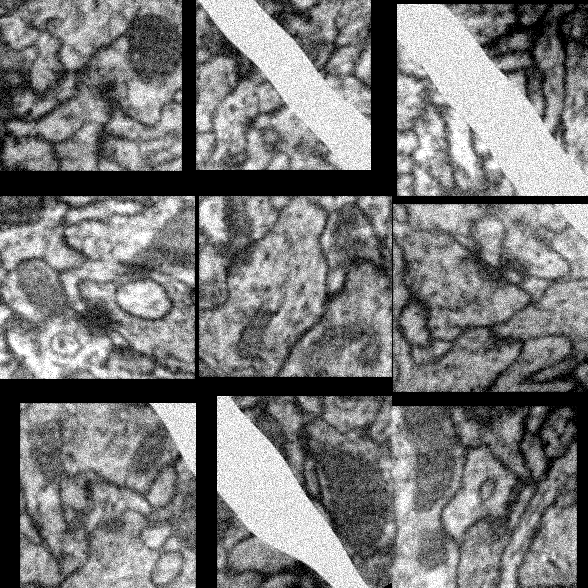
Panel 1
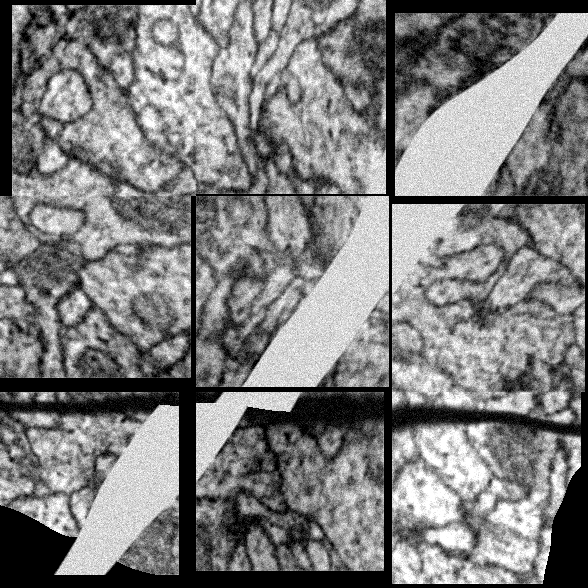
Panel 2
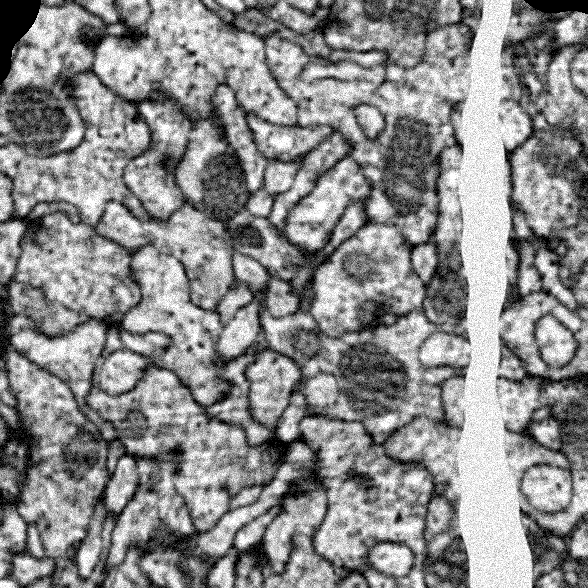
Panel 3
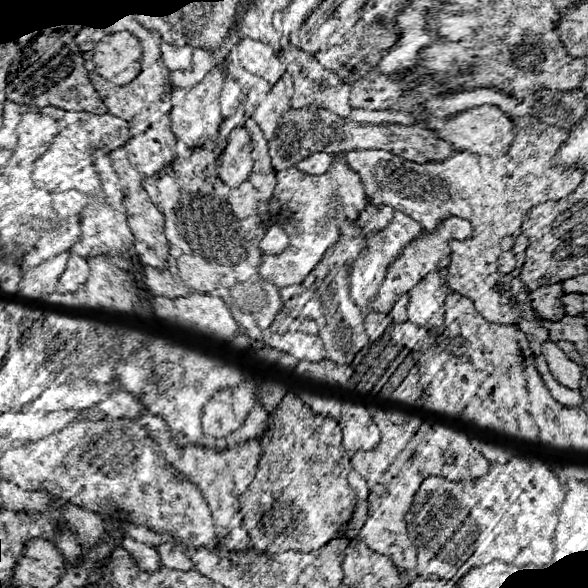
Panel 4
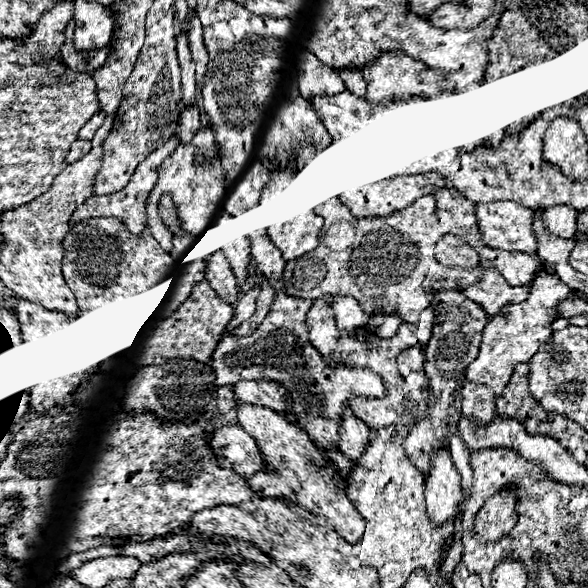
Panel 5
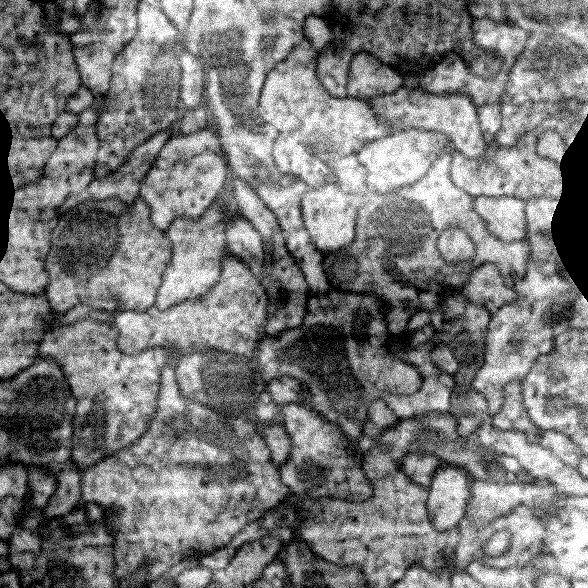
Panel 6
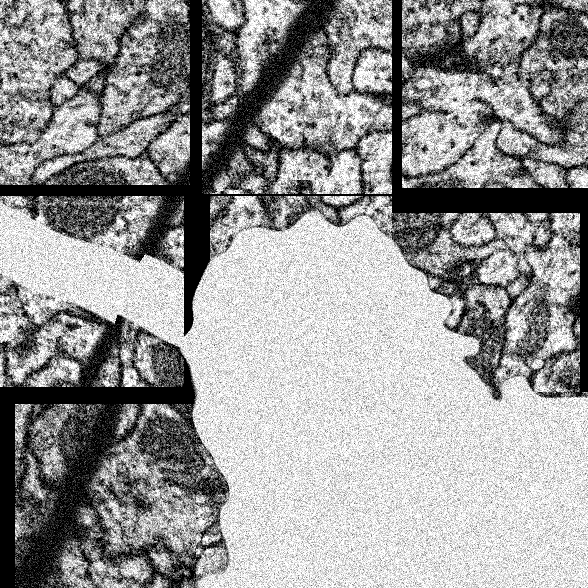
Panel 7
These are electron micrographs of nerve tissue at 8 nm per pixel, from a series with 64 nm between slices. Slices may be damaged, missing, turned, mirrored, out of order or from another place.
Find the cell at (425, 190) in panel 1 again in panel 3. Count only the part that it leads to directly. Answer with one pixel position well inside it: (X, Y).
(260, 203)

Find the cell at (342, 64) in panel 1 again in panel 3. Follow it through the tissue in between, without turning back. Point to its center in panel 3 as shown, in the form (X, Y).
(71, 358)

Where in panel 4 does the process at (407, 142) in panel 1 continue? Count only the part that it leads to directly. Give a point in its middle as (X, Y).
(212, 234)

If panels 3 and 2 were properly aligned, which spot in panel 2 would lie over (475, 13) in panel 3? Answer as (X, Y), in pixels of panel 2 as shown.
(55, 501)

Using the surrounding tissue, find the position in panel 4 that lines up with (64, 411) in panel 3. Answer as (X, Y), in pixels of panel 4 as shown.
(166, 479)

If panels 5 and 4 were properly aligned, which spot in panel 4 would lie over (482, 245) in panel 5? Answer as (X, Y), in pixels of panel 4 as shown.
(214, 136)

